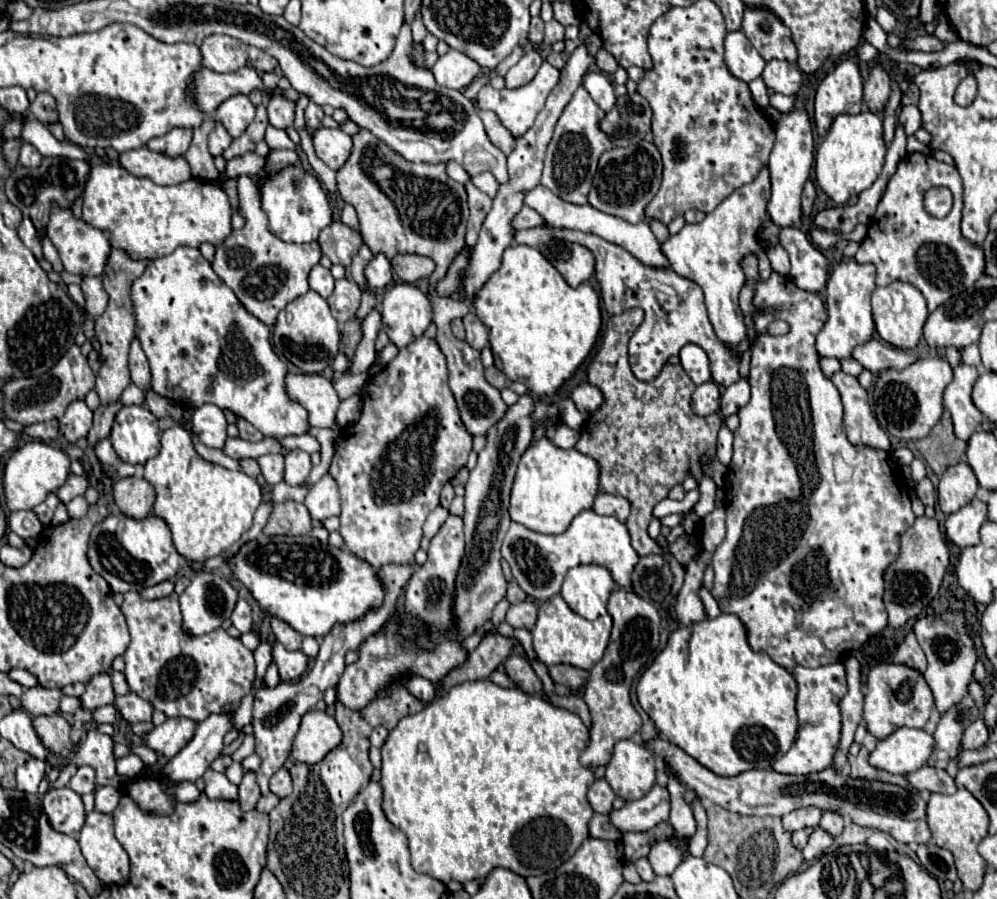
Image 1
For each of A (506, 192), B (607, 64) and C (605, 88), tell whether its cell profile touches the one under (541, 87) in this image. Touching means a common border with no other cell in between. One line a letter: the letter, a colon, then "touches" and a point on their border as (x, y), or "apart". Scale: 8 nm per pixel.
A: touches (543, 107)
B: apart
C: apart

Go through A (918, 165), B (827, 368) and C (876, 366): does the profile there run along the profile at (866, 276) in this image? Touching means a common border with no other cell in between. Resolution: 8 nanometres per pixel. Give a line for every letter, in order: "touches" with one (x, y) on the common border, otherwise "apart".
A: touches (868, 262)
B: touches (830, 357)
C: touches (859, 344)

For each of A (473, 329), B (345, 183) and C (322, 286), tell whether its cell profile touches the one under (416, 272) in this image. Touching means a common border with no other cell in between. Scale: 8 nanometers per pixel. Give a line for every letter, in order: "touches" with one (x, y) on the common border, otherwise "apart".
A: apart
B: touches (420, 255)
C: apart

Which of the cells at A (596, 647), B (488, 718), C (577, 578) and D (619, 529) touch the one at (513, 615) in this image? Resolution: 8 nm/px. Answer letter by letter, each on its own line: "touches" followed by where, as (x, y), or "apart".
A: touches (536, 616)
B: apart
C: apart
D: touches (533, 599)

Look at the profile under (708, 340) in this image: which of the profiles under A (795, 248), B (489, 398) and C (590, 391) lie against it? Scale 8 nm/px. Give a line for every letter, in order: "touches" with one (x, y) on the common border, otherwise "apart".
A: apart
B: apart
C: apart

